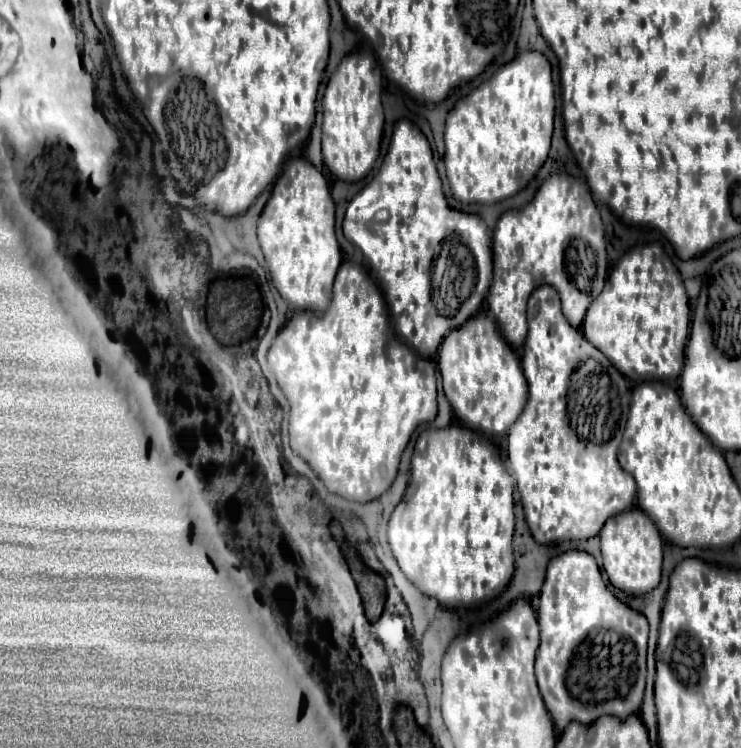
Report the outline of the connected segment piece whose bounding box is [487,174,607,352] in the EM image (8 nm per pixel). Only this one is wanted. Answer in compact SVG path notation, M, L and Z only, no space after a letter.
M551 174L535 194L535 198L523 210L505 212L497 226L497 246L493 232L493 284L489 288L489 310L509 346L521 350L525 342L525 308L531 292L537 286L549 284L559 292L563 302L563 314L573 328L579 328L583 316L593 302L593 296L579 290L575 282L569 280L563 266L565 248L573 238L589 236L589 246L597 254L597 272L607 276L607 252L603 242L603 224L599 210L591 198L587 184L579 182L569 174Z

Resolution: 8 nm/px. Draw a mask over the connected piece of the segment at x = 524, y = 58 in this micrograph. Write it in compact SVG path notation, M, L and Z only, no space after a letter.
M539 52L517 54L513 62L501 66L487 82L475 88L467 98L459 100L455 108L447 114L444 130L445 168L453 198L463 204L495 204L523 190L547 160L553 134L553 114L555 98L551 66L547 58Z

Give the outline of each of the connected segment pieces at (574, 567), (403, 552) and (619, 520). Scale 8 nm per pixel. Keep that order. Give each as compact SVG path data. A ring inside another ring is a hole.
M569 550L549 562L545 584L539 594L537 620L541 626L541 646L537 650L535 674L545 708L551 714L557 732L563 732L565 726L573 720L589 724L605 714L625 720L629 714L639 712L647 676L645 654L649 624L643 614L631 610L609 592L591 554Z
M449 426L449 428L441 428L441 430L425 430L417 444L415 444L415 452L413 452L413 460L411 460L411 482L407 486L405 498L397 504L397 508L391 514L389 520L389 530L387 530L387 538L389 538L389 546L393 550L393 556L399 564L399 568L403 570L403 574L429 598L435 598L439 602L439 606L443 608L461 608L461 606L469 606L475 604L479 600L493 600L497 598L497 594L501 594L513 576L515 564L513 564L513 528L515 528L515 514L513 514L513 478L509 476L509 472L505 470L495 446L481 434L463 428L463 426Z
M639 508L625 510L609 518L601 530L601 554L603 566L609 582L623 590L625 594L641 596L657 588L661 580L661 560L663 560L663 540L653 524L653 520Z

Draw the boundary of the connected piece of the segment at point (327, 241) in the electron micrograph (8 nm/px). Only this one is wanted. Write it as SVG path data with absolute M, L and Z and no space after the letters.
M293 158L291 162L287 162L285 172L275 182L271 198L267 200L261 212L257 236L259 236L263 256L267 260L267 266L269 266L273 286L277 288L281 298L293 310L301 310L301 312L311 310L315 314L323 314L331 302L333 280L341 266L341 250L335 238L335 204L329 194L329 184L325 176L309 160Z

